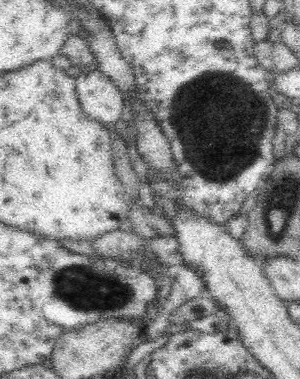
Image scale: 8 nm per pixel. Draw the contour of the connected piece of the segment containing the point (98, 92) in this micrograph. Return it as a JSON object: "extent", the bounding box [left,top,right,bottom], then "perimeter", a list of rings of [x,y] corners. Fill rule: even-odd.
{"extent":[76,69,124,128],"perimeter":[[[98,69],[83,72],[76,77],[76,94],[81,109],[105,127],[113,128],[120,119],[124,95]]]}

